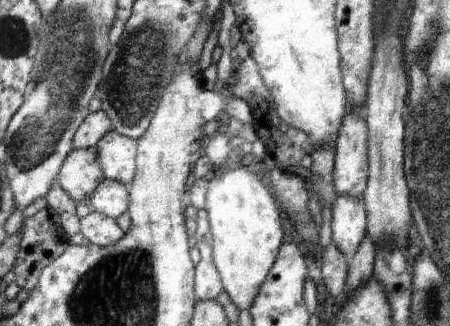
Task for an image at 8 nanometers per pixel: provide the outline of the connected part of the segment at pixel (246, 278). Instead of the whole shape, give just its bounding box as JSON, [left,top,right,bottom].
[206,166,284,310]

